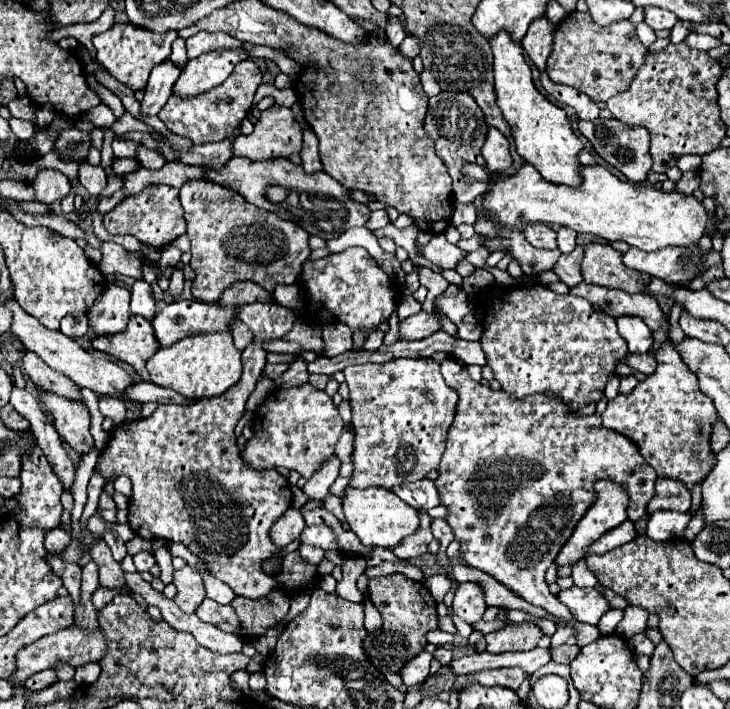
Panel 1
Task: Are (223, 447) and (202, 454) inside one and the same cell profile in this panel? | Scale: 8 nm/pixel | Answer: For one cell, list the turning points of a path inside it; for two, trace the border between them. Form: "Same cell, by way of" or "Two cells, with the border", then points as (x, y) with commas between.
Same cell, by way of (201, 453)

